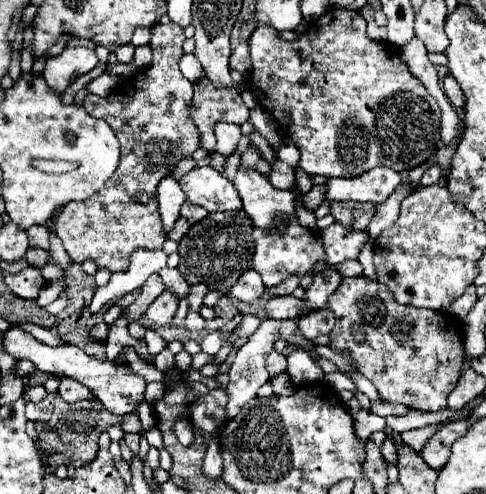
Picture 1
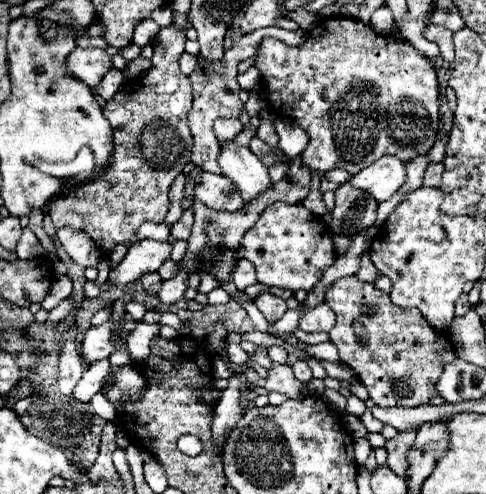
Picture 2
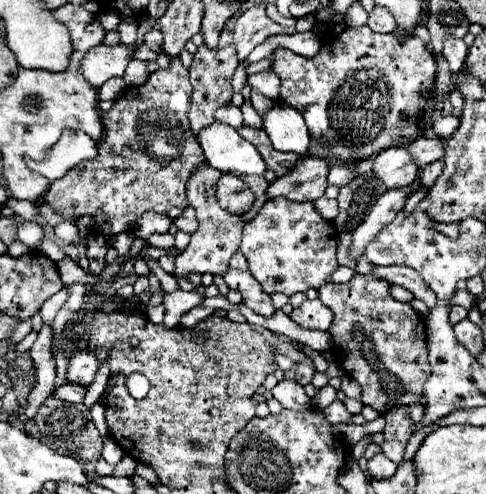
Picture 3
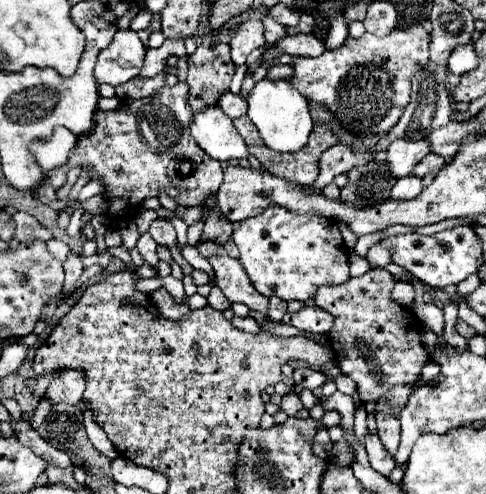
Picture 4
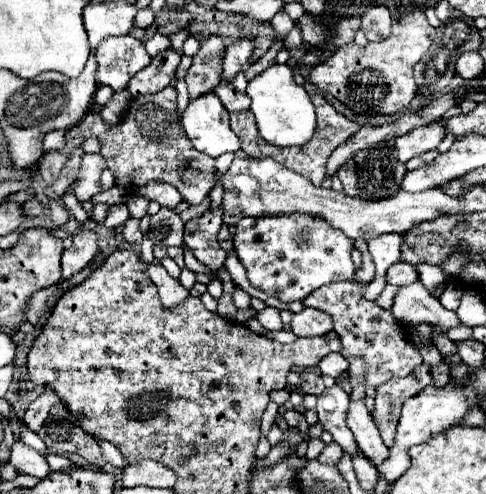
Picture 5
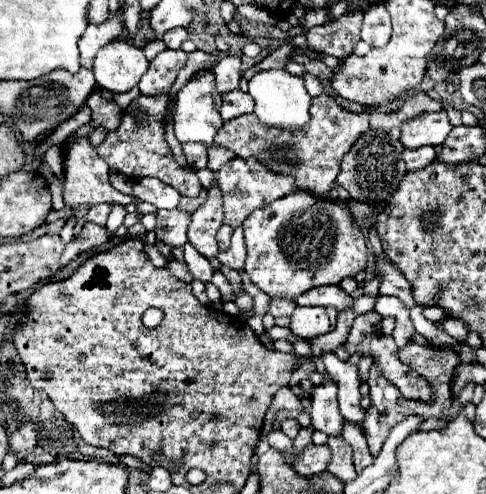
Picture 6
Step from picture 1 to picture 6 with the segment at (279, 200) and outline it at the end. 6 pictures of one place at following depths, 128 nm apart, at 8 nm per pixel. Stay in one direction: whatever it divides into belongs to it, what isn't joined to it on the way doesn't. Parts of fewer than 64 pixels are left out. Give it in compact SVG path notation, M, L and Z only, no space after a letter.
M202 72L194 78L188 80L188 84L178 92L176 98L176 108L172 112L172 122L174 122L174 134L180 142L204 142L206 146L214 146L214 136L222 128L222 118L220 118L220 94L216 92L214 86L214 74L212 72Z

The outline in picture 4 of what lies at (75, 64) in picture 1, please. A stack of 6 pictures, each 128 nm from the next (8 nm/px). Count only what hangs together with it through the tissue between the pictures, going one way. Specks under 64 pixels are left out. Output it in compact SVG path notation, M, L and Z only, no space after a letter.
M118 30L114 34L112 44L108 48L100 50L100 54L98 54L96 70L94 70L94 76L96 76L98 84L106 82L106 84L118 86L118 84L124 84L124 82L136 78L140 74L140 70L142 70L144 54L146 54L146 48L144 48L144 44L140 42L140 38L138 38L138 34L134 30Z

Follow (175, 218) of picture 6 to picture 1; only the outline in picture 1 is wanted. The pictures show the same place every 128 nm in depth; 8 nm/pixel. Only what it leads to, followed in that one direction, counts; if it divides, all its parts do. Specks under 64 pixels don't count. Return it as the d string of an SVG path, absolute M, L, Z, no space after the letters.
M138 248L138 252L132 252L128 268L124 272L114 272L108 284L96 290L90 302L90 312L98 314L102 312L104 304L108 304L110 300L126 296L132 290L140 288L148 280L148 276L160 272L166 266L166 260L168 260L168 254L162 248L158 250Z

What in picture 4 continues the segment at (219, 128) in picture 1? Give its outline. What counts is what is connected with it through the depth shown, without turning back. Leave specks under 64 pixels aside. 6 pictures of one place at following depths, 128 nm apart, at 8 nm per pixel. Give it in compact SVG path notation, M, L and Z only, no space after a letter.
M224 92L224 96L220 96L218 100L218 106L230 116L230 118L236 118L236 116L244 116L246 110L248 110L248 102L242 94L232 94L232 92Z

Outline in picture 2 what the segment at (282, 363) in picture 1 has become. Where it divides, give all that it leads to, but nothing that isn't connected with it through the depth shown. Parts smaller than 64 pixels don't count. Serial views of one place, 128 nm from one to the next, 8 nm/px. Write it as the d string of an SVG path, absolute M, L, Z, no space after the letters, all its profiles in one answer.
M274 364L270 376L264 380L264 388L270 392L280 392L290 400L298 400L306 394L304 386L296 380L292 368L284 364Z

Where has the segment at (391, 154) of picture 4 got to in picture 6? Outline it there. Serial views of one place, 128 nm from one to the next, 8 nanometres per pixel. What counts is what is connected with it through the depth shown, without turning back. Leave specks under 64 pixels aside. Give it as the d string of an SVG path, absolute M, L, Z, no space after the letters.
M444 110L426 112L404 122L400 142L404 144L404 148L440 146L446 140L450 130L452 130L452 124Z

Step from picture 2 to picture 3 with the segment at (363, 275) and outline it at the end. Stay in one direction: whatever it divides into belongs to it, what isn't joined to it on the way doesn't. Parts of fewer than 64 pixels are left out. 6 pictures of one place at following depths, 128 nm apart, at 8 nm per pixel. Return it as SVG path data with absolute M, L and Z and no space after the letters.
M376 266L372 270L372 276L376 278L384 278L390 284L398 284L408 288L418 300L422 300L426 306L432 308L432 304L436 304L436 294L428 288L428 284L424 284L424 280L420 280L420 276L408 268L408 266Z

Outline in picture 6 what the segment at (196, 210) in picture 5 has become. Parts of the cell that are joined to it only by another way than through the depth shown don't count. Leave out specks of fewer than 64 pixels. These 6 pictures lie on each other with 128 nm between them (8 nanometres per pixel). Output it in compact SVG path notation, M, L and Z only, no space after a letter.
M200 190L200 196L196 196L196 198L180 198L180 204L178 204L178 208L180 210L184 210L184 212L194 212L200 204L204 204L206 202L206 198L208 198L208 190Z

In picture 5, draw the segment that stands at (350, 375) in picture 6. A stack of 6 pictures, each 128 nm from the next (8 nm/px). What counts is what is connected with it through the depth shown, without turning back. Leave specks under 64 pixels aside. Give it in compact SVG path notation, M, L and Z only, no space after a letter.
M350 400L348 416L346 416L348 428L356 436L358 448L368 456L372 464L382 464L388 458L388 448L384 446L376 424L370 418L370 412L364 404L364 400Z

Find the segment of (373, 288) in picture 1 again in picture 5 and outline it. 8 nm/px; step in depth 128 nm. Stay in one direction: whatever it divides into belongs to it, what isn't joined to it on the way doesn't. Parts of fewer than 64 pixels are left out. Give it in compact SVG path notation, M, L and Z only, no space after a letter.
M336 282L320 286L316 292L306 296L302 302L310 308L322 310L332 316L334 330L342 342L342 356L350 362L352 386L364 382L370 388L378 388L394 376L408 376L416 366L422 364L418 348L414 348L402 330L402 324L394 320L390 310L380 308L376 302L368 302L360 296L366 284L358 282Z

